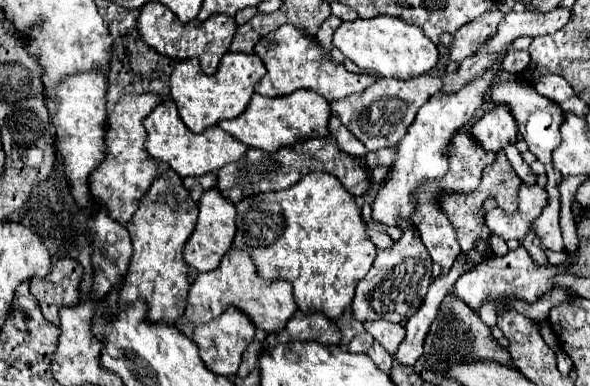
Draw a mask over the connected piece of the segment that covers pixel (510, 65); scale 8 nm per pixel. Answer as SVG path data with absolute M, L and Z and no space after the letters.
M510 50L510 52L504 56L504 60L502 60L502 68L504 68L506 72L518 74L518 72L522 72L522 70L526 68L528 62L530 62L530 54L528 54L528 52Z

